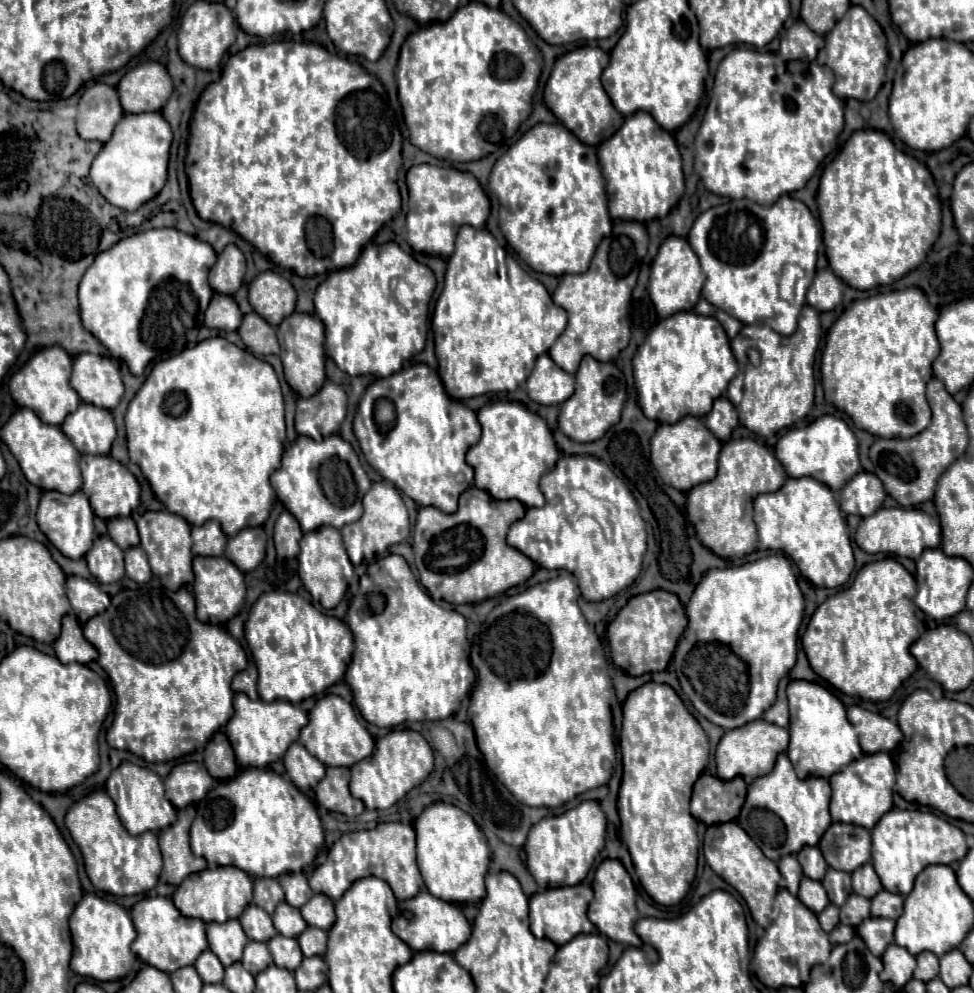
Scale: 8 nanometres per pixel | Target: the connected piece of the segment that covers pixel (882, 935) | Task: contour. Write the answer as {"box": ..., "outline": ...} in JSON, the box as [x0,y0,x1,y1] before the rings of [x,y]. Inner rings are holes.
{"box":[856,916,894,956],"outline":[[[870,916],[856,928],[856,932],[862,936],[870,952],[874,952],[874,956],[882,956],[886,946],[894,940],[894,924],[894,920]]]}

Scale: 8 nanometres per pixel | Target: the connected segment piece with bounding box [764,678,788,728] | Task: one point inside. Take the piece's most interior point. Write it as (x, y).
(777, 713)

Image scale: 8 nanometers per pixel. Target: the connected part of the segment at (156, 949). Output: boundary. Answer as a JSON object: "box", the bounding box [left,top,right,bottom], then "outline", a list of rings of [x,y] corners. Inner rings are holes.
{"box":[130,896,208,974],"outline":[[[148,896],[140,902],[136,902],[130,910],[132,922],[136,926],[136,940],[132,944],[132,952],[138,954],[138,958],[166,974],[186,966],[186,964],[194,964],[194,960],[200,956],[200,952],[204,952],[208,948],[206,942],[206,924],[198,918],[186,918],[182,916],[170,898],[164,896]]]}

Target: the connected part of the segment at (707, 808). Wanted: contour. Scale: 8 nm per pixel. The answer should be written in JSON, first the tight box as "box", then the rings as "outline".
{"box":[690,774,746,826],"outline":[[[702,774],[694,784],[690,814],[708,826],[730,822],[738,818],[744,798],[746,782],[740,776],[722,780],[710,774]]]}

